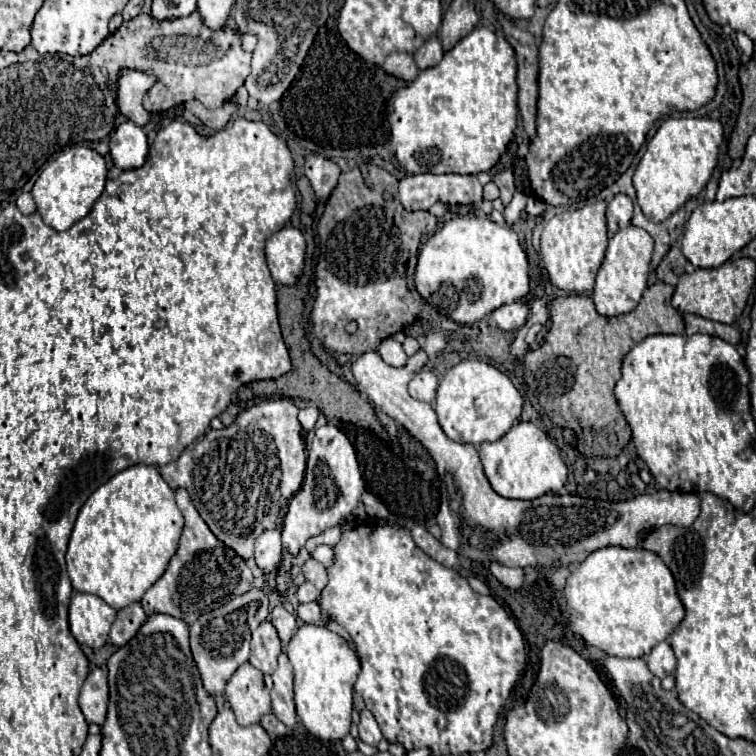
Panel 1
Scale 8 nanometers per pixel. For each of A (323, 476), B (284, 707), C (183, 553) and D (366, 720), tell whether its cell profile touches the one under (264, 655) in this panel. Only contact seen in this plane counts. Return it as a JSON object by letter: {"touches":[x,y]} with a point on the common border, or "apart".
{"A":"apart","B":{"touches":[276,663]},"C":"apart","D":"apart"}

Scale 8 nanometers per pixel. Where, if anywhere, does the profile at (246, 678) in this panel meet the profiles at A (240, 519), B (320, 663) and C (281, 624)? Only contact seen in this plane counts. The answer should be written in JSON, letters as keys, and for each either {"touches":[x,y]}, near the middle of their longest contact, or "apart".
{"A":"apart","B":"apart","C":"apart"}

